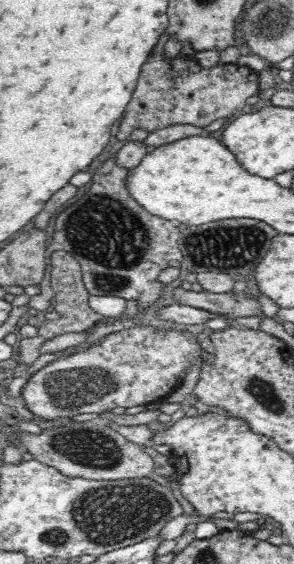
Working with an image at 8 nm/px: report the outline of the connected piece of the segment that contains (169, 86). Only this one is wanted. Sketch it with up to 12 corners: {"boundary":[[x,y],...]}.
{"boundary":[[153,54],[115,140],[206,127],[261,91],[258,72]]}

